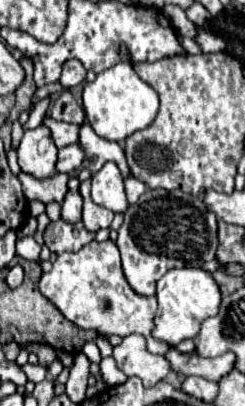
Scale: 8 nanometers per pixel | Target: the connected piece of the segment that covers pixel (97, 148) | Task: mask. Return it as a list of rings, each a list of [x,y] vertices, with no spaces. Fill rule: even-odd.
[[[87,121],[79,127],[79,145],[85,151],[87,167],[89,167],[91,175],[95,175],[107,161],[113,161],[119,167],[123,179],[131,177],[131,169],[127,167],[125,151],[121,149],[121,145],[99,137]]]

